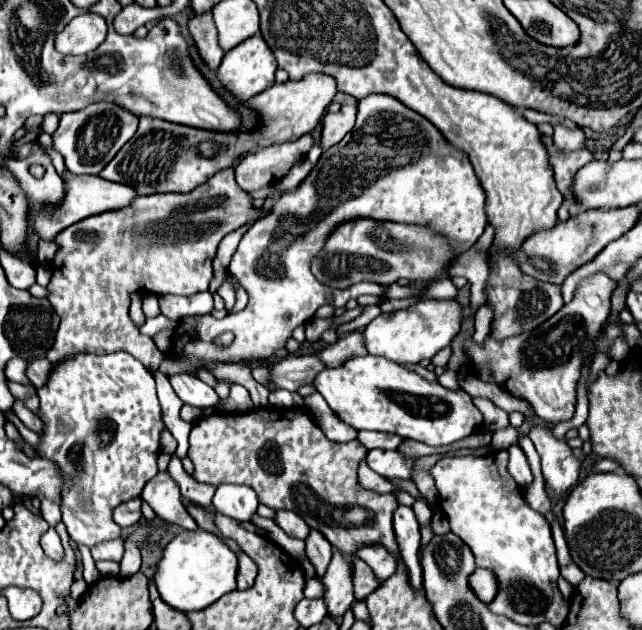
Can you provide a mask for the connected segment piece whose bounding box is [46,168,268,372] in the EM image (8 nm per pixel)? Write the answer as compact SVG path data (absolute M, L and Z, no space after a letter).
M234 168L218 172L208 182L198 186L188 194L152 194L136 196L126 208L102 212L88 216L70 228L64 228L52 242L58 246L52 260L52 278L46 286L48 302L60 316L60 326L56 332L54 346L48 350L46 358L52 364L60 364L76 354L110 354L110 352L128 352L140 360L150 372L156 372L164 354L156 348L152 338L142 336L129 316L130 295L138 290L148 290L154 294L178 294L192 296L208 290L212 280L212 260L220 240L242 228L244 224L256 222L266 216L268 210L254 208L252 196L238 188L234 180Z

